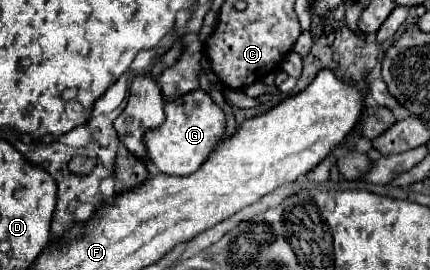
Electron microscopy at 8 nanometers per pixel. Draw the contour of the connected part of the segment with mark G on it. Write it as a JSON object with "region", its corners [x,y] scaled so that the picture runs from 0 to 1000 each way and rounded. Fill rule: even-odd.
{"region":[[[453,333],[453,341],[440,341],[440,348],[421,356],[421,363],[384,378],[384,430],[388,430],[384,452],[365,481],[342,489],[342,504],[337,504],[337,541],[347,556],[347,585],[370,622],[370,637],[379,637],[379,644],[393,644],[393,652],[435,652],[435,644],[449,644],[453,630],[463,630],[463,615],[500,556],[500,541],[505,541],[500,526],[519,519],[519,504],[523,504],[523,422],[491,370],[486,348],[477,348],[472,333]]]}

